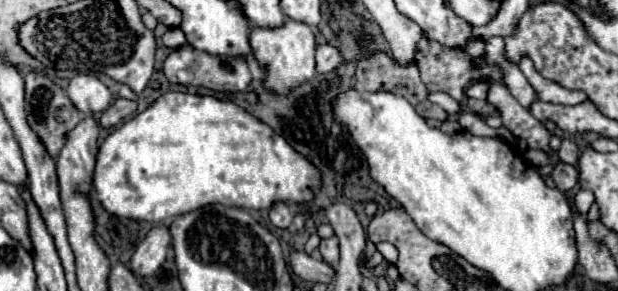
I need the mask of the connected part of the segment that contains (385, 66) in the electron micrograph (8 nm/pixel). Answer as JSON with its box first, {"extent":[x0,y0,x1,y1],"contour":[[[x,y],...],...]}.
{"extent":[355,52,449,122],"contour":[[[375,52],[375,54],[359,58],[355,66],[357,66],[357,80],[367,92],[393,92],[397,96],[407,98],[415,106],[415,112],[423,118],[435,118],[435,120],[441,120],[441,122],[449,118],[449,114],[441,106],[429,102],[427,88],[423,86],[421,78],[419,78],[419,68],[417,68],[415,62],[409,62],[407,66],[403,66],[395,58],[387,56],[385,52]]]}

